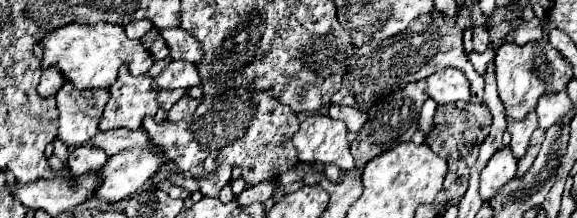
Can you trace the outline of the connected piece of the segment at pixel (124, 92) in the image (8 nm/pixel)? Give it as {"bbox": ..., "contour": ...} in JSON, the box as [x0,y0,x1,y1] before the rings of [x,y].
{"bbox":[99,67,165,131],"contour":[[[121,67],[117,81],[109,87],[111,99],[109,99],[109,103],[107,103],[105,111],[103,111],[99,131],[119,129],[119,127],[139,131],[141,129],[141,119],[145,119],[145,117],[153,117],[157,123],[161,123],[165,119],[165,111],[159,107],[159,103],[157,103],[159,91],[151,89],[151,83],[153,83],[153,77],[149,77],[149,75],[135,77],[135,75],[129,73],[127,67]]]}

